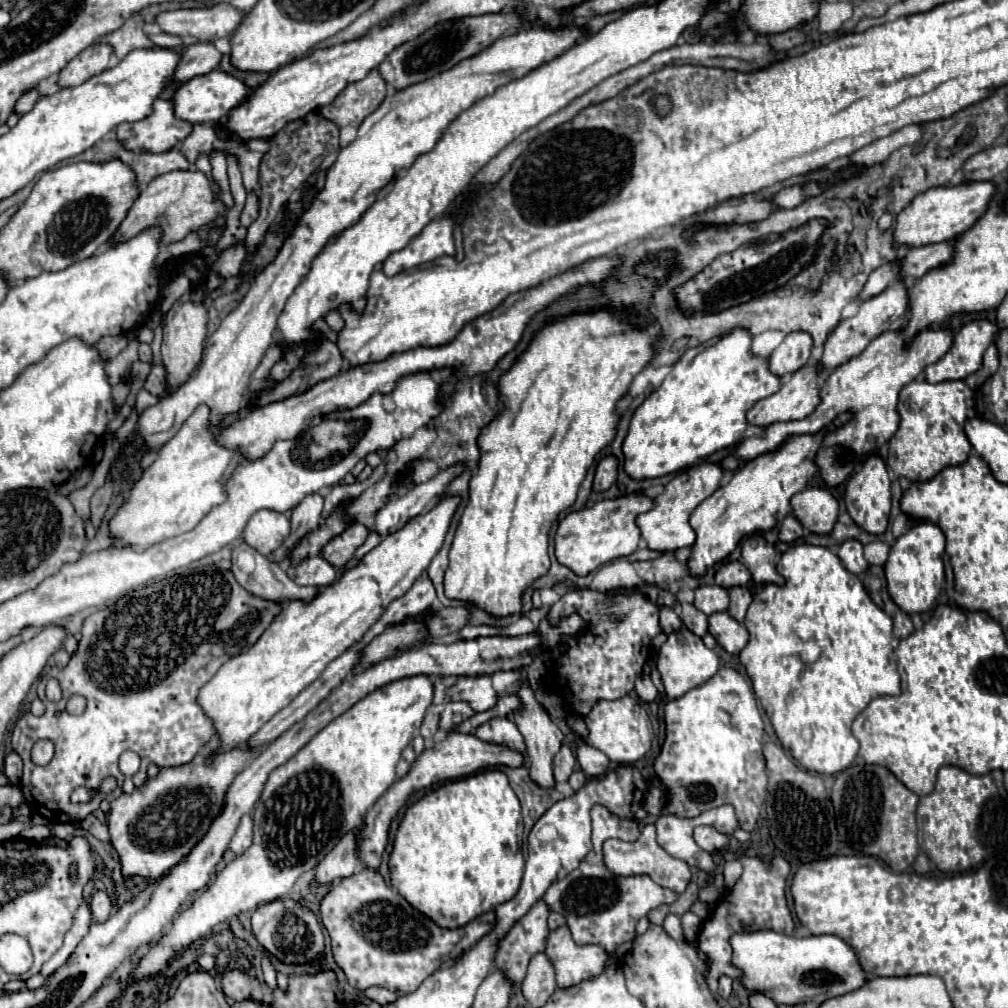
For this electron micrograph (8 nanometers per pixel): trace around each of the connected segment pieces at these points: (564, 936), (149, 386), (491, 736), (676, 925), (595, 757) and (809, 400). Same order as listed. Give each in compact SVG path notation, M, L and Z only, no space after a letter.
M566 926L552 930L546 940L546 956L554 964L558 988L576 986L588 978L596 978L606 970L608 954L604 948L574 944Z
M154 366L150 370L146 382L144 382L144 390L148 390L154 396L162 396L164 388L166 388L166 384L164 384L164 368L162 366Z
M492 718L492 720L484 722L482 726L476 728L476 736L484 742L508 746L510 750L526 756L526 742L524 742L522 734L518 732L516 724L510 722L508 718Z
M668 914L668 916L666 916L666 920L664 920L664 924L662 924L662 928L664 928L664 930L666 930L666 934L668 934L668 936L672 936L674 940L684 938L684 936L682 936L682 926L680 926L680 918L678 918L678 916Z
M584 740L578 742L578 762L588 776L604 776L610 770L610 760Z
M818 364L810 368L800 368L790 376L788 382L780 386L776 394L756 402L756 406L748 410L746 414L748 424L768 426L774 422L806 418L820 402L818 380L820 380Z

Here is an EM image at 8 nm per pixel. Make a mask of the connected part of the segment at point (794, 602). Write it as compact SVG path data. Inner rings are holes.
M798 544L798 546L792 546L786 554L782 554L780 562L778 562L778 572L780 576L784 576L786 584L784 586L776 586L775 584L764 585L764 588L754 596L748 612L746 612L746 630L750 634L750 642L746 644L744 652L740 652L740 662L742 666L746 668L750 680L752 680L752 686L754 686L754 692L760 700L760 704L764 706L774 730L776 730L776 736L778 740L782 742L782 746L786 750L790 750L790 754L808 770L808 772L818 772L818 774L838 774L842 772L844 768L850 768L852 762L856 760L858 756L858 740L852 736L852 722L854 718L874 700L874 698L880 698L880 696L898 696L900 694L900 674L898 674L898 668L896 668L896 660L892 656L892 618L880 610L872 600L870 596L866 594L862 582L858 580L858 576L854 576L852 572L848 572L840 558L830 552L828 548L824 546L812 546L812 544Z

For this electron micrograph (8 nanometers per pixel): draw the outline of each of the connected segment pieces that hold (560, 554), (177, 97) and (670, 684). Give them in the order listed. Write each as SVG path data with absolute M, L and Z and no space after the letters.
M632 494L632 496L622 496L616 500L602 500L602 502L596 502L592 508L570 512L560 522L554 536L554 544L556 544L554 554L558 562L570 568L576 576L588 576L602 564L614 558L632 554L640 542L640 530L634 520L640 512L646 512L652 506L654 502L648 496Z
M212 70L208 74L202 74L184 82L174 94L174 108L176 108L176 116L192 124L204 124L204 122L220 124L226 118L226 114L236 106L240 106L242 102L246 102L250 94L252 94L252 88L248 88L236 76L222 70Z
M680 628L668 636L668 640L662 644L658 654L658 672L662 678L662 684L666 688L666 696L670 700L684 696L688 690L704 684L708 678L712 678L718 672L720 660L718 656L704 646L702 638L692 634L688 628Z

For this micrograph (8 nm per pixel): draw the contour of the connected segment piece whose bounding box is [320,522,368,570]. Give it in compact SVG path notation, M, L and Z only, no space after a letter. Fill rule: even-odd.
M352 524L348 526L342 534L334 536L324 548L322 548L322 558L328 560L336 570L340 570L356 552L358 546L364 544L364 540L368 538L368 528L362 524Z

